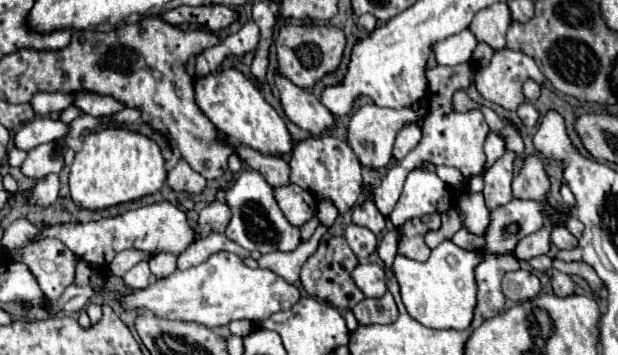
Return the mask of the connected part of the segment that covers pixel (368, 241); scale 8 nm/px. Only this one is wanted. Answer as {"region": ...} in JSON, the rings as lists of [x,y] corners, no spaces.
{"region":[[[349,225],[345,229],[345,239],[349,243],[349,247],[353,249],[353,253],[359,259],[367,259],[371,253],[375,253],[377,249],[377,239],[375,235],[367,229],[367,227],[359,227],[359,225]]]}

